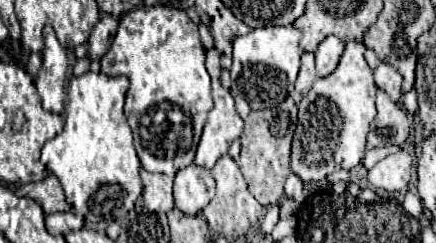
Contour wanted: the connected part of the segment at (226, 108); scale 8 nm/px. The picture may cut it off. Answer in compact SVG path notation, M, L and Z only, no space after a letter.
M209 49L207 51L207 69L209 69L209 75L211 75L211 81L213 81L213 109L209 111L209 117L207 117L207 123L205 123L205 129L203 129L203 135L201 135L201 141L199 141L199 147L197 147L197 155L195 155L195 163L199 167L205 167L205 169L211 169L215 165L215 161L219 157L223 157L231 143L235 139L241 137L243 133L243 119L237 115L235 111L235 101L231 97L231 93L227 89L223 89L221 81L219 81L219 73L221 73L221 65L219 65L219 53L217 49Z

